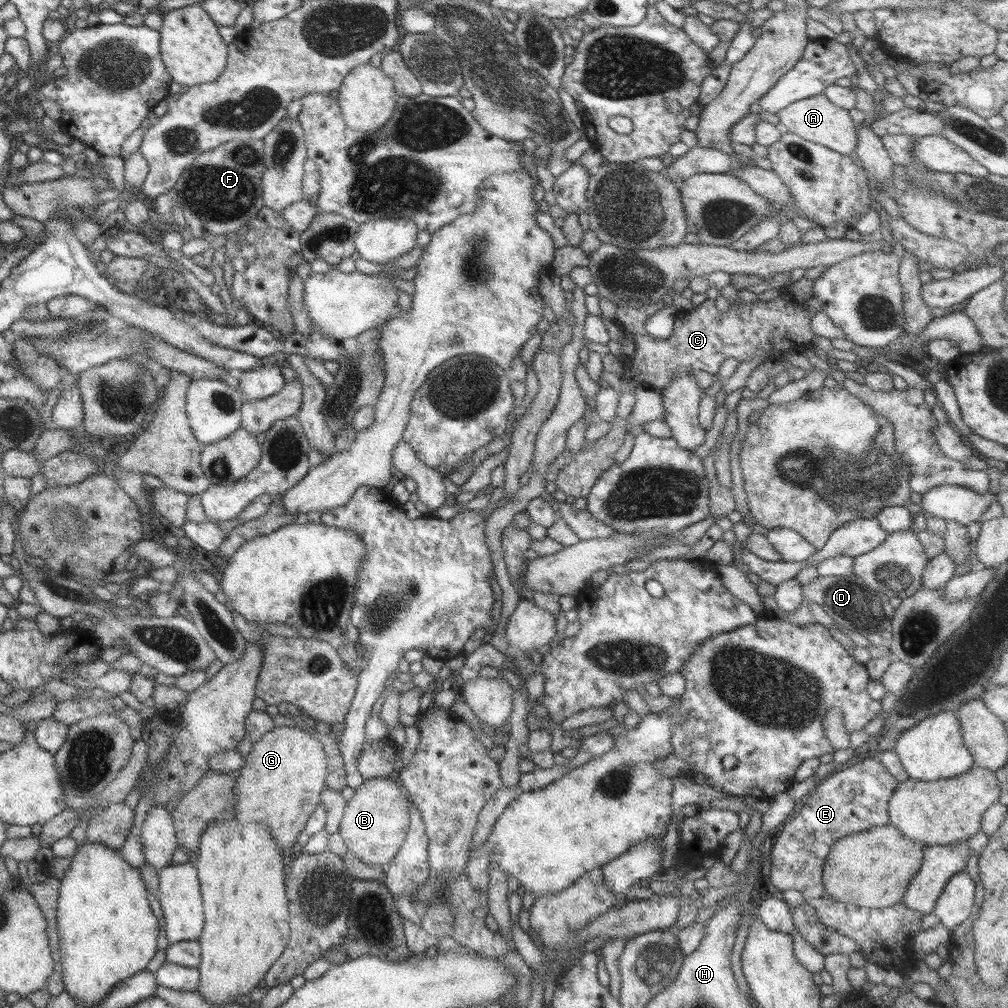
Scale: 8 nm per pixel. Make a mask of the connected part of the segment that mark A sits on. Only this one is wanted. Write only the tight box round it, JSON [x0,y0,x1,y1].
[772,93,856,156]

